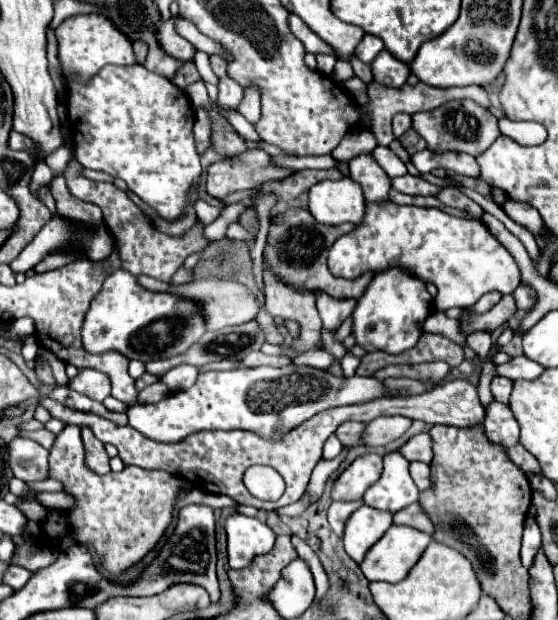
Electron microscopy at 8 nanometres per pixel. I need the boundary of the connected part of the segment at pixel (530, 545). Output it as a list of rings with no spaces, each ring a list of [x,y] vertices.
[[[527,517],[525,523],[521,545],[521,561],[522,564],[525,564],[525,568],[529,568],[539,544],[541,544],[541,532],[537,524],[533,524],[536,523],[535,518]]]

